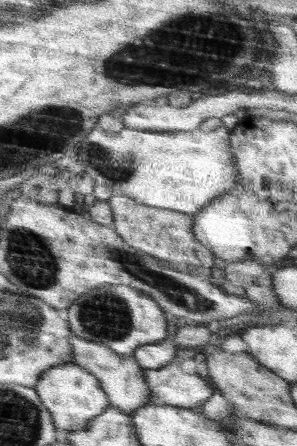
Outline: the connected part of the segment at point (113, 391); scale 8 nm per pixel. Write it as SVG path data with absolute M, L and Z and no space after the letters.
M73 335L72 342L74 352L76 352L75 363L89 369L101 378L106 393L109 393L112 406L133 414L137 409L154 403L153 388L149 385L148 378L145 377L146 368L135 356L122 355L110 349L110 346L97 341L88 341L78 335Z

